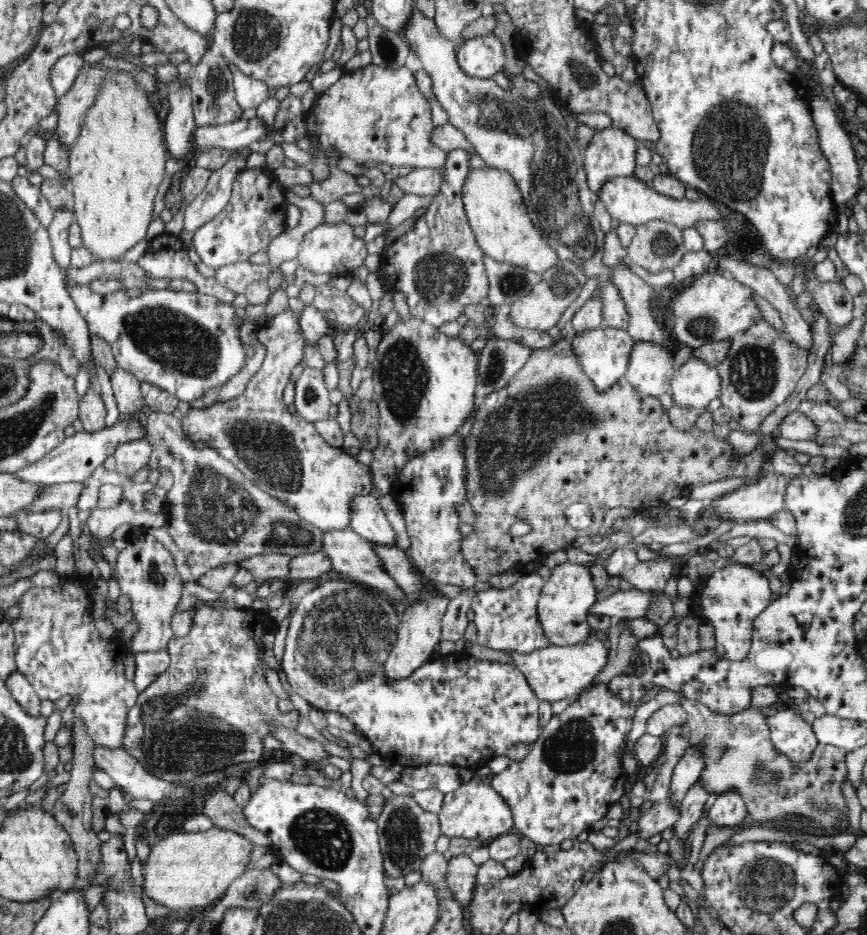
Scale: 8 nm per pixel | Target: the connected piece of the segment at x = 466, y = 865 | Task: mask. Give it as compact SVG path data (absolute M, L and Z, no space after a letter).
M449 856L446 883L452 889L455 900L461 902L465 916L469 916L469 907L474 897L478 866L469 856Z

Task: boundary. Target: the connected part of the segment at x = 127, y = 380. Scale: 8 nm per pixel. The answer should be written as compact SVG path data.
M117 366L112 373L111 383L122 417L135 415L145 405L140 381L130 371Z

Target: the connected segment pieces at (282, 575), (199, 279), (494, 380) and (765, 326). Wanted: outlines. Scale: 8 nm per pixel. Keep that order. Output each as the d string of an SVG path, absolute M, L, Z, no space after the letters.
M262 554L239 563L239 569L248 571L258 580L283 579L286 580L290 573L290 560L288 555Z
M160 234L148 242L148 248L137 263L150 278L184 278L206 295L223 298L233 304L234 296L215 278L204 278L192 263L189 248L180 236Z
M488 339L478 353L476 398L502 388L525 364L532 349L515 340Z
M765 318L731 338L726 358L716 367L720 375L720 398L746 433L759 431L762 421L782 404L796 388L808 364L806 349L795 343L786 330L776 331Z

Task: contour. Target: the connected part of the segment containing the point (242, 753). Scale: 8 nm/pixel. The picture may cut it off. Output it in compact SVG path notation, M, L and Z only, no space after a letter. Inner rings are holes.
M200 600L194 607L195 614L189 633L184 637L174 636L167 644L166 649L168 655L170 655L170 666L163 673L157 675L156 680L152 684L149 684L142 692L139 692L136 705L129 710L121 746L127 753L136 758L136 760L139 760L140 764L143 764L144 770L168 782L188 782L188 780L192 780L196 776L206 774L207 772L214 772L214 770L220 770L231 764L258 761L262 758L265 750L262 740L264 740L264 736L267 734L271 735L271 730L274 727L296 729L298 726L298 711L292 709L287 713L280 712L280 709L278 709L278 697L269 689L270 686L264 675L264 670L269 667L264 659L265 647L264 643L262 643L262 636L275 632L276 624L274 621L268 615L257 612L253 608L218 610L210 607L210 605L203 604Z

